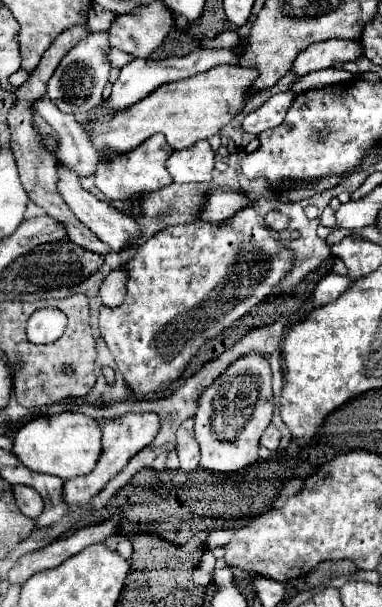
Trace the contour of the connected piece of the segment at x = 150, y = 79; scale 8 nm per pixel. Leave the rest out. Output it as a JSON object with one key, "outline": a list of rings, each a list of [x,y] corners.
{"outline":[[[200,48],[200,50],[194,50],[188,56],[166,58],[166,60],[160,60],[160,62],[150,62],[150,60],[144,60],[144,58],[134,58],[126,66],[120,68],[120,76],[112,84],[114,90],[112,90],[110,98],[106,100],[106,104],[108,104],[108,108],[112,112],[118,112],[118,110],[124,110],[128,106],[136,104],[138,100],[142,100],[144,96],[148,96],[154,88],[158,88],[158,86],[162,86],[166,82],[174,82],[174,80],[180,80],[180,78],[194,76],[198,72],[210,70],[216,64],[236,64],[236,56],[234,56],[236,52],[234,50],[236,48],[232,48],[232,50],[206,50],[206,48]]]}

